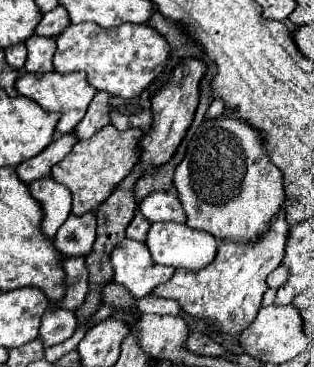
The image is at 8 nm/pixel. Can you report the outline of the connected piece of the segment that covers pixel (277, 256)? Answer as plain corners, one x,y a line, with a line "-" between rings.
282,209
272,223
274,225
270,227
270,231
266,231
258,239
258,243
256,241
248,245
232,243
232,241
218,243
218,255
208,267
204,267
198,273
176,269
174,277
168,283
154,287
150,295
174,299
190,317
212,323
218,333
238,337
240,331
244,331
254,321
262,303
262,295
268,289
266,277
280,265
284,257
284,245
286,245
290,225
284,219

